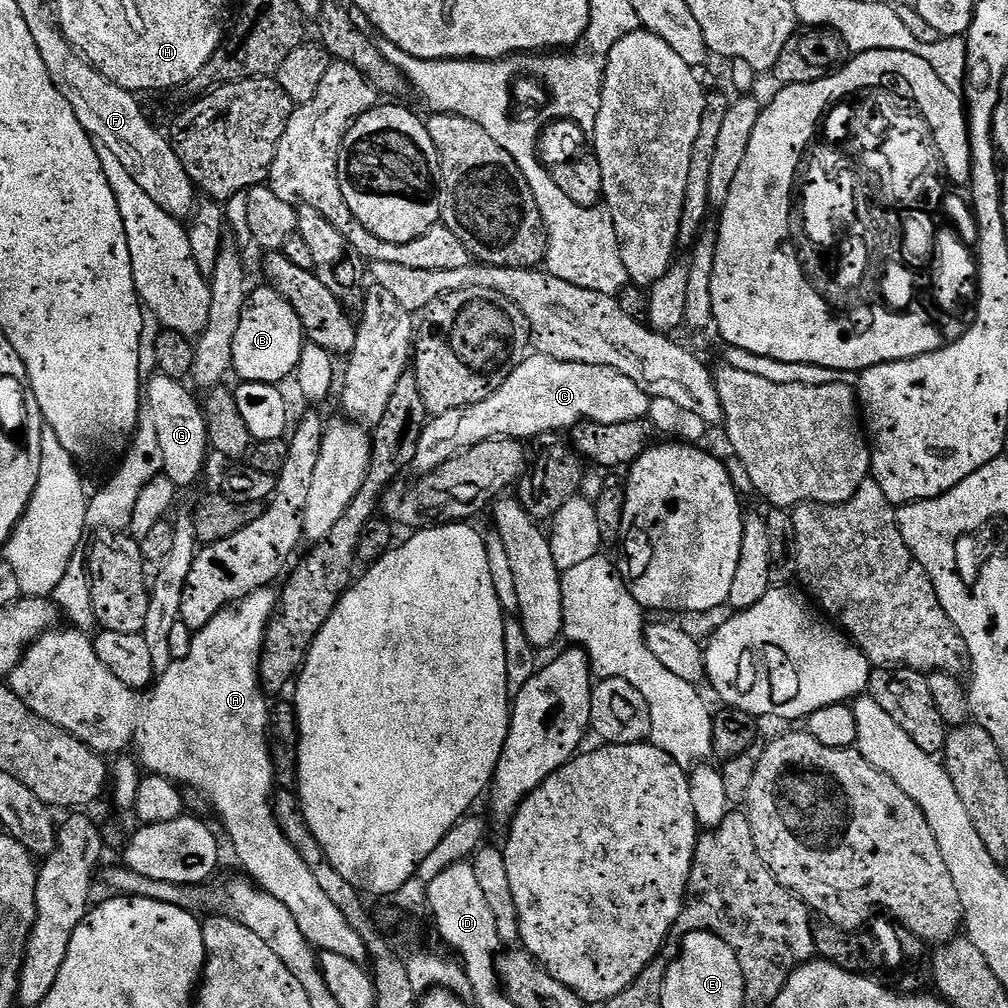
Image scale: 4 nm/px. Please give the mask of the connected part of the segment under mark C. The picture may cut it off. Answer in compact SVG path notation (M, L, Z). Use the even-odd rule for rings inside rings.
M529 354L490 398L482 398L482 402L474 402L474 406L458 407L431 417L418 438L411 471L416 474L433 472L466 449L487 440L528 442L533 436L547 432L571 430L579 420L603 424L643 420L648 415L649 399L634 382L630 382L630 378L626 378L626 374L618 374L613 368Z

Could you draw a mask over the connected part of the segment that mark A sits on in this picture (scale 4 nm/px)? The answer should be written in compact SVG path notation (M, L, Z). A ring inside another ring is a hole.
M269 586L259 588L257 592L242 598L237 604L229 604L209 624L202 626L193 635L190 654L186 654L186 658L181 660L173 660L171 666L165 672L159 673L155 683L144 691L128 688L122 682L118 682L118 678L114 678L114 674L110 674L110 670L106 670L106 666L102 666L102 662L96 653L95 643L79 630L67 630L68 632L49 630L44 635L33 640L31 644L25 647L15 668L8 673L6 683L11 688L12 693L31 712L38 714L38 718L42 718L46 722L66 730L71 736L78 738L86 746L90 746L98 753L127 753L124 751L136 740L136 753L134 753L134 756L145 773L154 776L164 776L177 786L183 786L185 789L200 793L210 805L210 808L213 808L220 815L220 820L224 823L224 828L228 831L229 838L232 839L232 848L236 851L236 856L240 859L241 866L248 871L245 872L247 879L251 880L253 884L258 885L262 890L266 890L266 894L274 894L274 898L278 898L278 902L282 902L282 906L286 906L286 910L290 910L290 914L294 914L294 922L298 922L298 930L302 930L302 938L306 938L306 942L312 945L317 953L342 954L342 958L350 958L350 962L364 964L369 959L366 942L362 942L358 930L354 930L354 926L350 926L350 922L346 922L346 916L342 914L342 910L338 910L338 906L334 906L334 902L331 901L330 897L318 887L314 874L310 874L310 870L306 867L306 862L302 862L298 850L294 850L294 846L290 846L286 834L282 834L280 829L281 821L279 819L276 820L275 814L272 813L274 781L272 779L272 759L268 753L268 710L270 700L264 689L260 686L260 654L264 651L264 632L268 629L268 620L272 617L272 613L275 612L277 603L277 589Z

